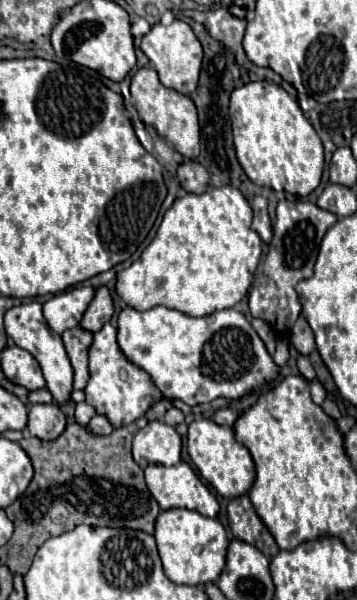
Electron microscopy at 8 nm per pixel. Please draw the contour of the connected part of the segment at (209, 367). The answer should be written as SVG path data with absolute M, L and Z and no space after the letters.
M127 307L119 315L117 341L125 357L153 377L163 397L181 399L189 407L211 403L219 397L237 401L249 391L267 391L281 371L257 331L235 309L195 319L169 307L149 311Z

